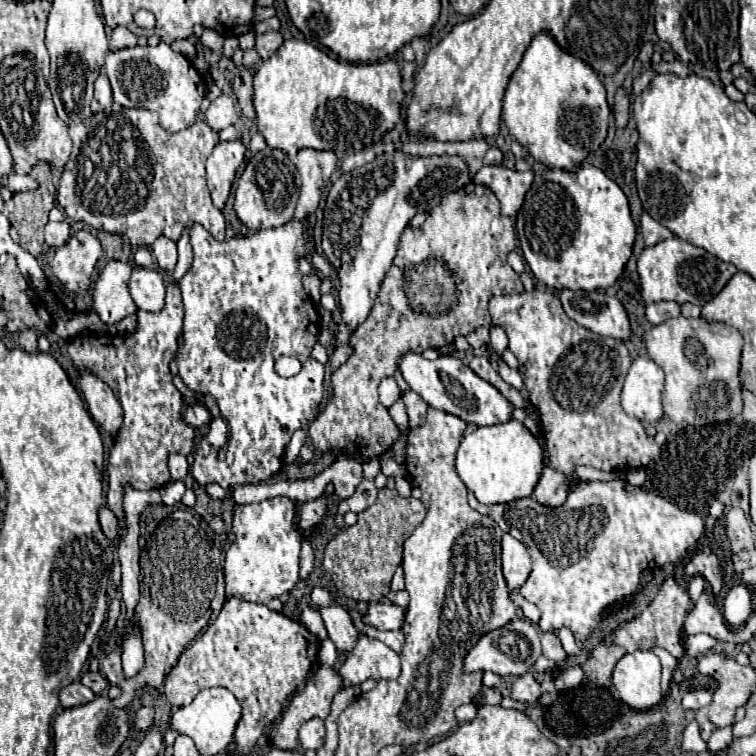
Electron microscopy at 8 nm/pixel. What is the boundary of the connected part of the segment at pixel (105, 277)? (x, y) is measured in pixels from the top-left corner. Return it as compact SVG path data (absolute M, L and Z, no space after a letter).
M110 260L104 268L98 270L90 294L92 308L104 324L116 324L122 318L136 314L136 304L128 292L128 280L134 266L130 262Z

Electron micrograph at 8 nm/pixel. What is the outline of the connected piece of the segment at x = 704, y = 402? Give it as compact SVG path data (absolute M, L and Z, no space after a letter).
M676 316L670 318L658 326L652 326L652 330L644 336L646 350L650 358L664 370L666 374L666 386L662 392L662 406L664 414L670 416L676 424L688 422L692 426L704 426L714 422L740 422L742 420L742 384L738 378L740 370L740 352L742 352L742 336L736 328L730 328L726 324L708 324L704 318L684 318Z

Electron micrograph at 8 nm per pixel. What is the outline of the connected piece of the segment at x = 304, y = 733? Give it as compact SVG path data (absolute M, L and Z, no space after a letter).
M312 718L300 728L300 746L304 750L318 750L324 744L324 720Z

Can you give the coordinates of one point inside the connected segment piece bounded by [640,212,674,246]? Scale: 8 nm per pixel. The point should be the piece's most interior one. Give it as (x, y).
(653, 232)

